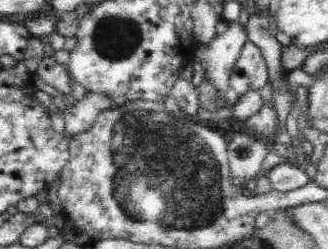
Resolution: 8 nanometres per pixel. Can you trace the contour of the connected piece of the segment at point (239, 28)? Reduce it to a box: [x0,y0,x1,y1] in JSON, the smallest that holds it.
[190,19,249,99]

